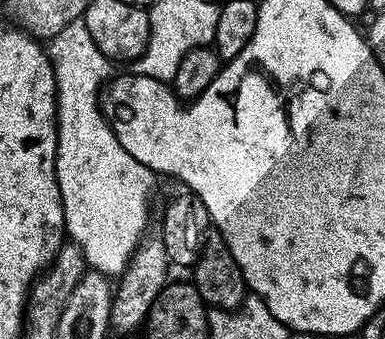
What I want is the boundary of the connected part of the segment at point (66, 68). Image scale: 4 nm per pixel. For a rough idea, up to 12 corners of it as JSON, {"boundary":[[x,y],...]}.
{"boundary":[[83,20],[46,46],[64,228],[123,274],[154,175],[114,136],[114,66]]}

